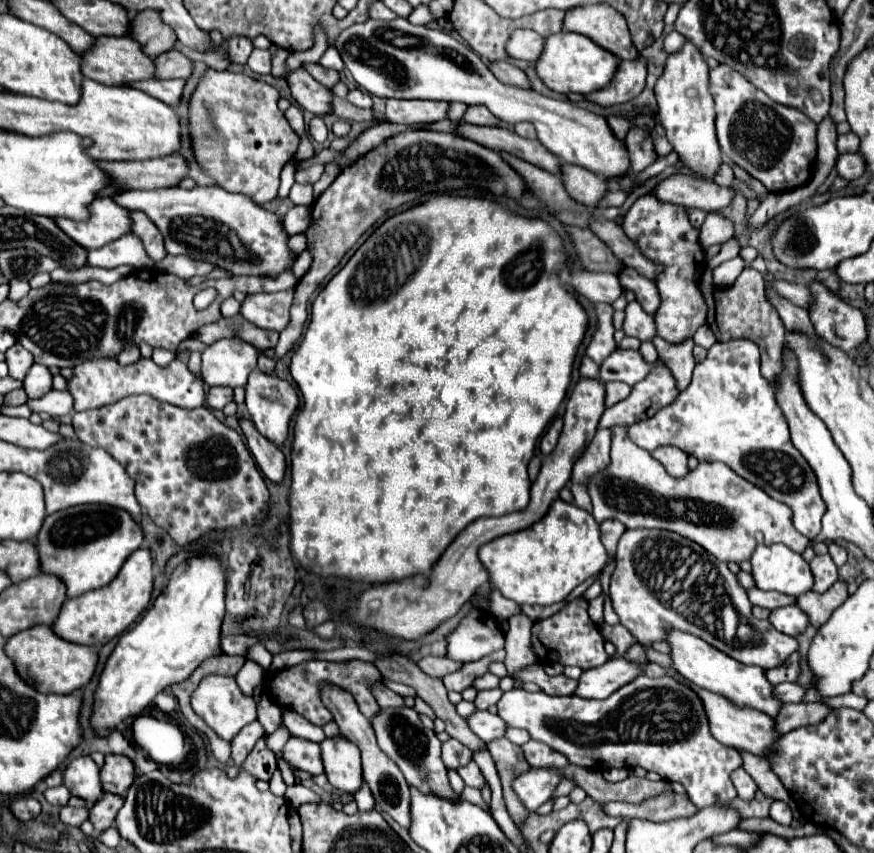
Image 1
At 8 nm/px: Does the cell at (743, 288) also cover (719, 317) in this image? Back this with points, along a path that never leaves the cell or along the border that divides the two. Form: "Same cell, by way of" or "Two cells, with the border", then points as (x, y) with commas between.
Same cell, by way of (734, 302)

